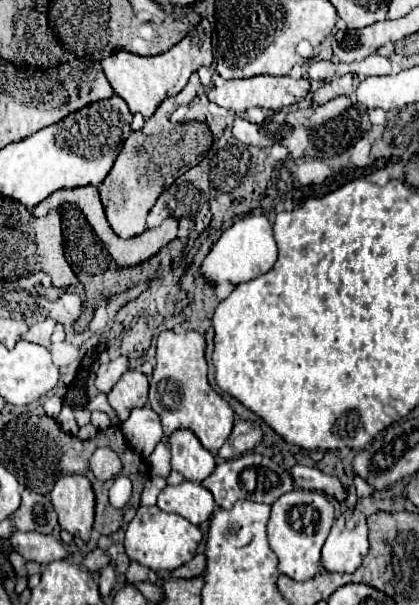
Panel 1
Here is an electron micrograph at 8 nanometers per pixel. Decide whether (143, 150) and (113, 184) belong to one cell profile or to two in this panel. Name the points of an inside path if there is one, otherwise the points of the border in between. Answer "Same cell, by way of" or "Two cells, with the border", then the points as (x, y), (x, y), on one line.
Same cell, by way of (129, 166)

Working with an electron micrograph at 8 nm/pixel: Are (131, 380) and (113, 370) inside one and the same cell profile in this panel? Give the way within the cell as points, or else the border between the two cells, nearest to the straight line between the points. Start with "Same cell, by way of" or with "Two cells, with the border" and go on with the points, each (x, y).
Two cells, with the border (107, 394), (112, 390), (112, 387), (114, 387), (114, 385), (118, 383), (118, 381), (122, 378), (122, 375), (124, 375), (124, 373), (131, 366)

